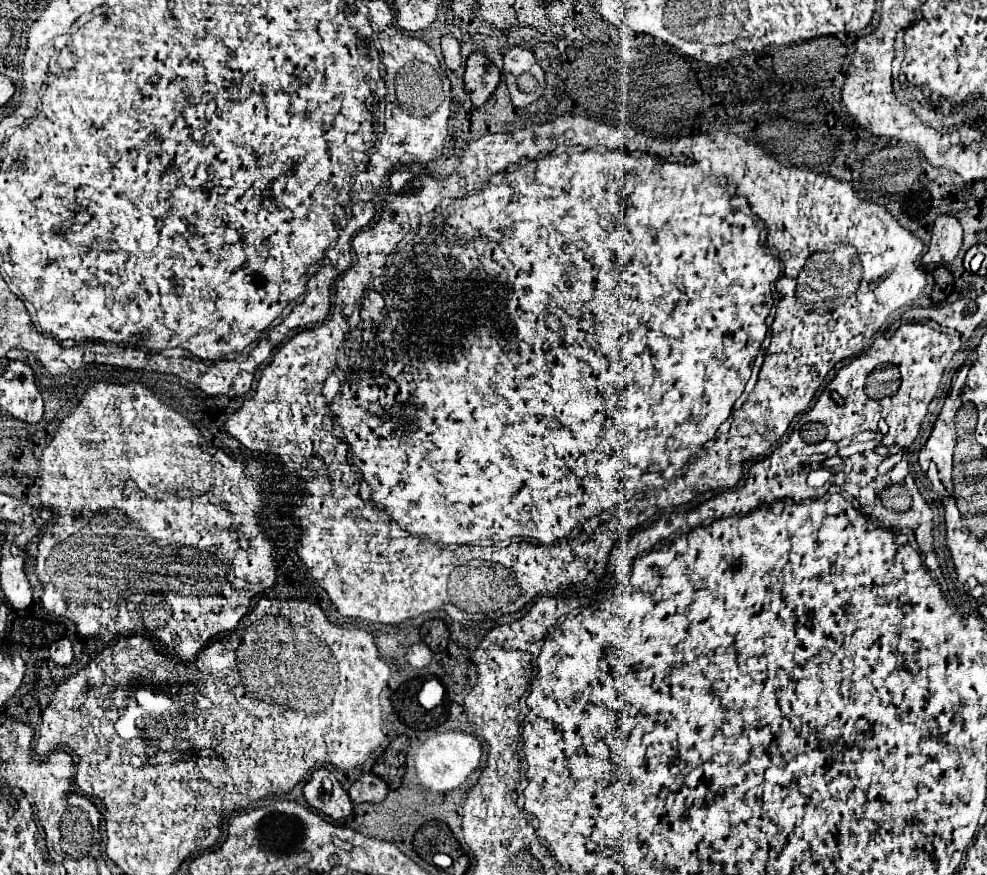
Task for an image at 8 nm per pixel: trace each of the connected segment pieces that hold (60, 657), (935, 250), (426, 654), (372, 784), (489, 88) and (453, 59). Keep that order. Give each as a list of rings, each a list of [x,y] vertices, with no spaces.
[[[58,639],[50,645],[50,657],[58,665],[68,665],[72,661],[72,645],[68,639]]]
[[[940,215],[932,227],[932,239],[926,255],[922,257],[922,265],[942,265],[950,263],[962,245],[962,227],[956,217]]]
[[[414,643],[414,645],[408,649],[406,659],[408,659],[408,663],[410,663],[412,667],[420,669],[420,667],[426,667],[426,665],[430,663],[432,651],[430,651],[430,647],[424,645],[424,643]]]
[[[364,773],[360,775],[358,781],[352,783],[348,795],[354,803],[378,803],[386,797],[388,793],[388,785],[384,779],[380,779],[378,775],[374,773]]]
[[[472,53],[466,61],[464,89],[474,107],[482,107],[500,83],[500,71],[484,55]]]
[[[450,35],[442,37],[442,53],[444,53],[446,67],[450,71],[458,71],[462,59],[460,59],[460,45],[458,45],[458,41],[454,37],[450,37]]]

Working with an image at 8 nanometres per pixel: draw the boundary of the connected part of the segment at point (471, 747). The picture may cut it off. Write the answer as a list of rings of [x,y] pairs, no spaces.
[[[458,731],[440,733],[430,737],[426,743],[422,743],[420,749],[416,751],[416,759],[414,759],[416,775],[418,775],[418,781],[424,783],[428,791],[446,793],[446,791],[458,789],[468,779],[468,775],[478,767],[480,757],[482,757],[482,747],[474,735],[458,733]]]

